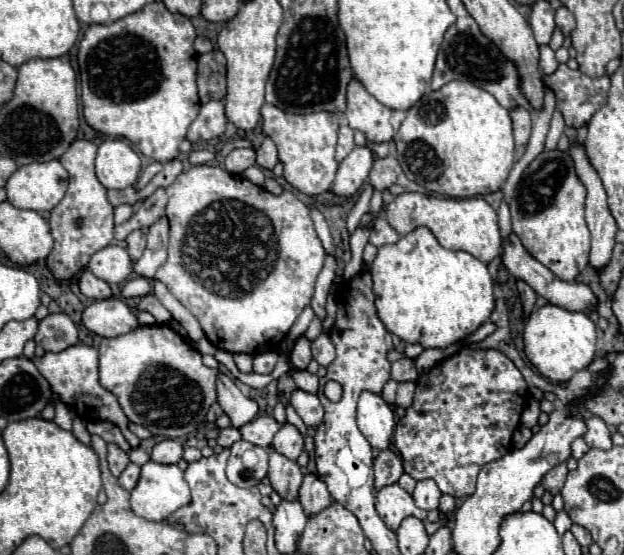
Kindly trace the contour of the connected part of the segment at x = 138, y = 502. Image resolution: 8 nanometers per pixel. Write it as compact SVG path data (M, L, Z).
M149 460L141 466L141 478L139 478L137 486L131 490L131 510L137 516L155 520L155 522L163 522L169 514L173 514L181 506L189 504L189 500L191 500L191 492L183 478L183 472L175 464L157 464L153 460Z

